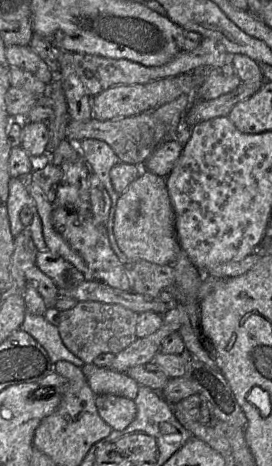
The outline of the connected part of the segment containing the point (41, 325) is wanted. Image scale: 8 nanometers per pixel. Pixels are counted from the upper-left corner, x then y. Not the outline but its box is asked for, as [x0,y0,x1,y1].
[20,312,85,371]

